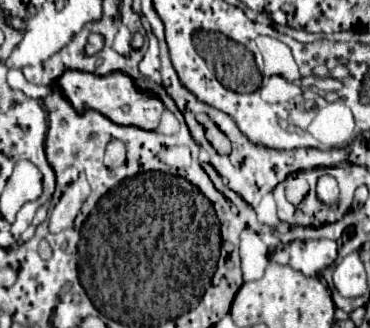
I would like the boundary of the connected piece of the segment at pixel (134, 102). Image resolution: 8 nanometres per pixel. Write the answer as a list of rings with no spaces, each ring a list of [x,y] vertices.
[[[64,71],[56,79],[56,87],[62,91],[62,95],[72,103],[72,107],[78,113],[94,109],[118,125],[136,125],[142,129],[156,129],[160,115],[164,111],[164,105],[158,99],[154,99],[154,95],[138,91],[134,87],[134,81],[128,75],[122,75],[118,71],[106,77],[82,73],[82,71]]]

